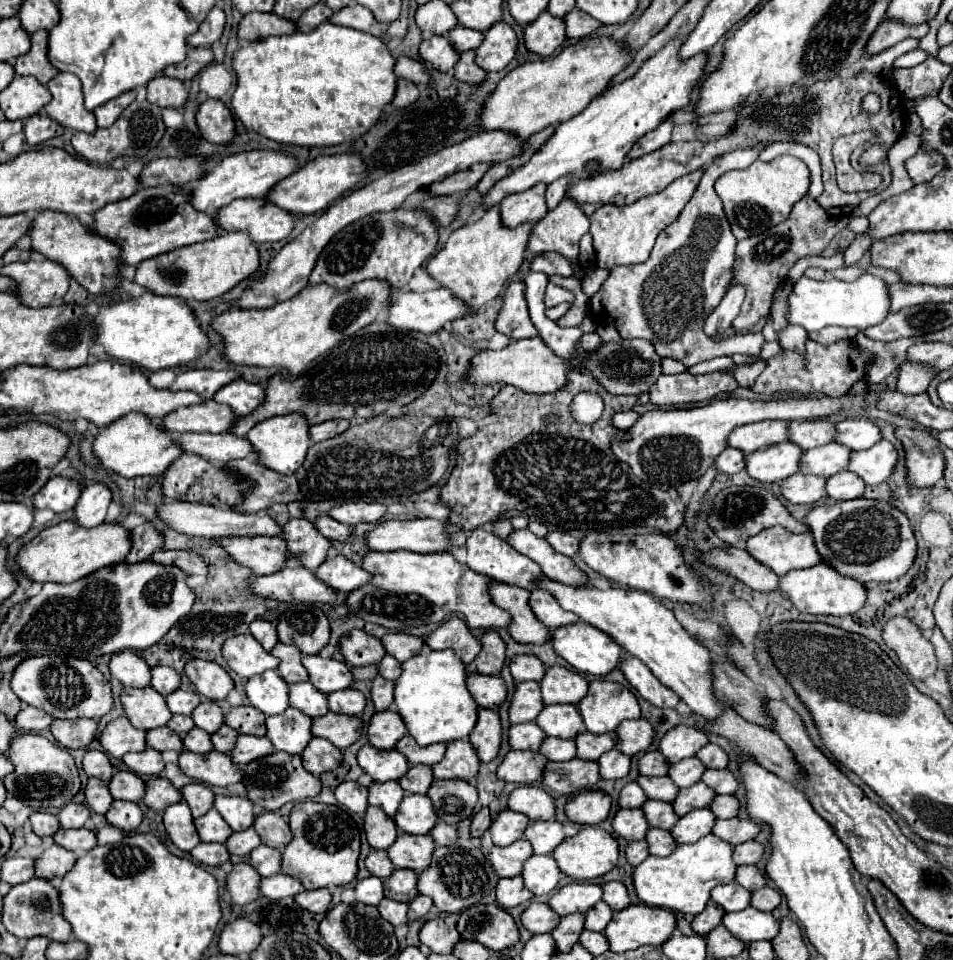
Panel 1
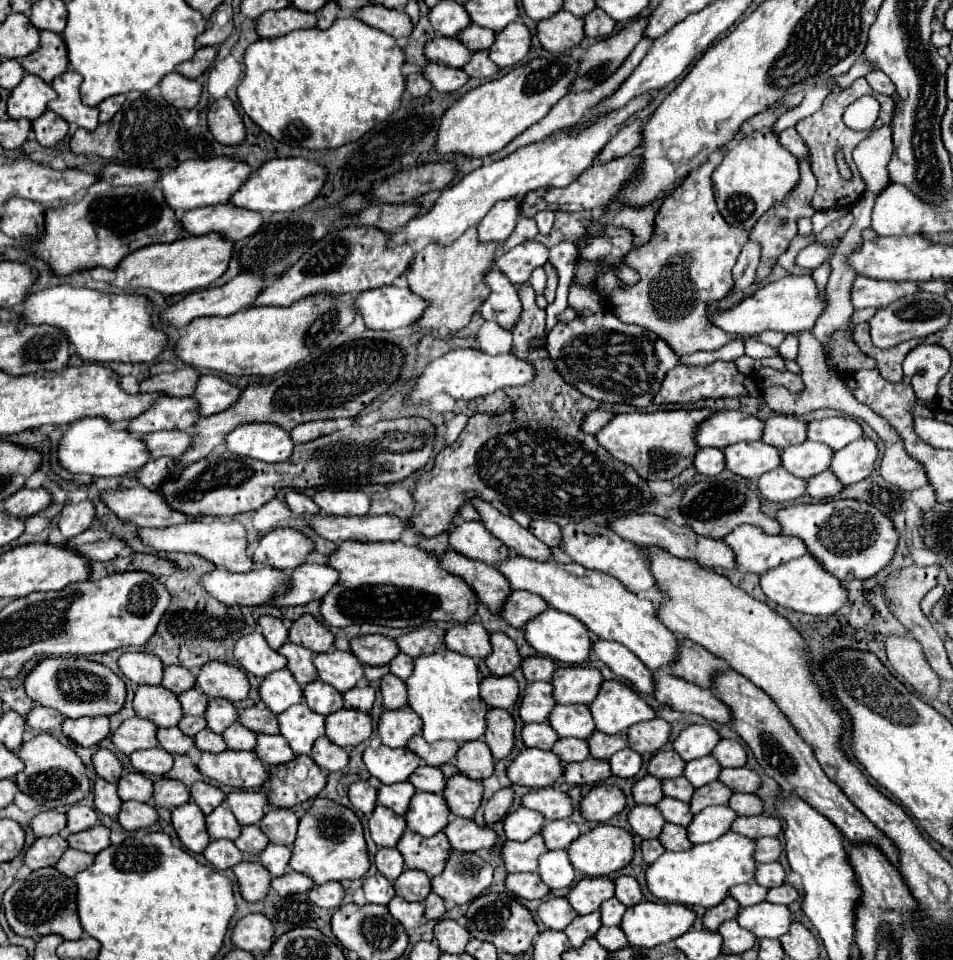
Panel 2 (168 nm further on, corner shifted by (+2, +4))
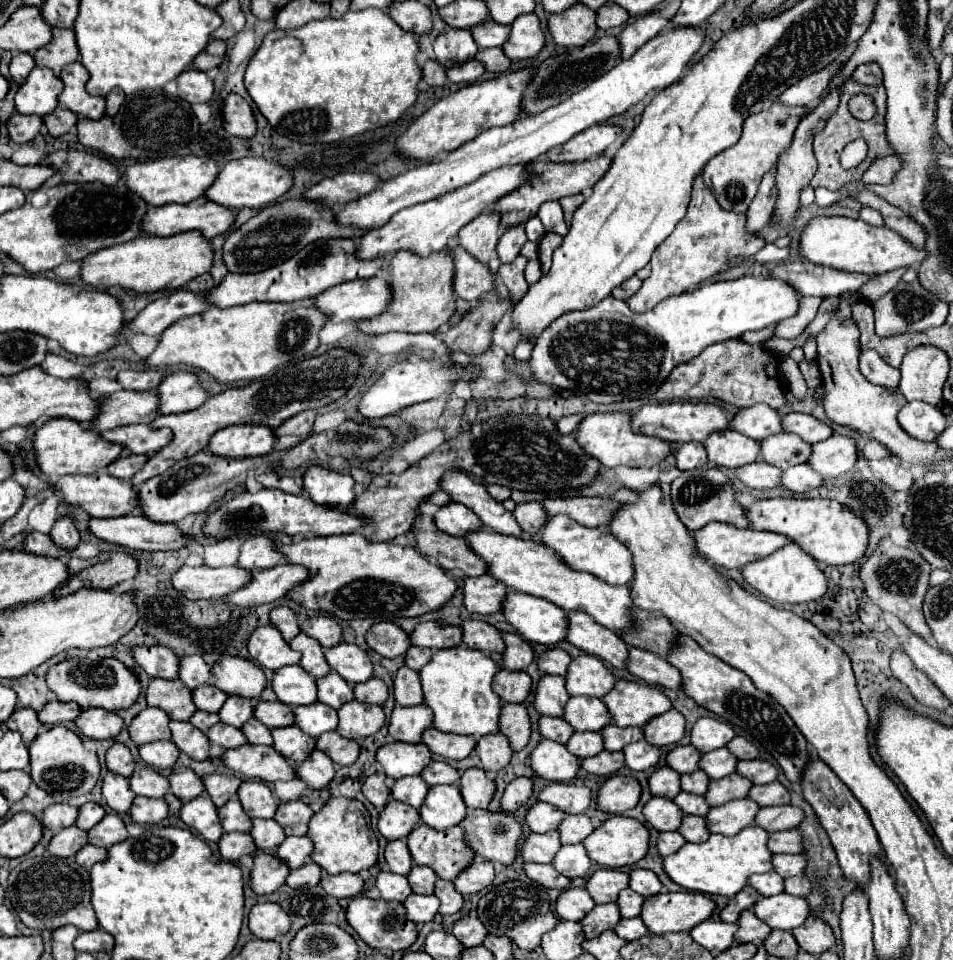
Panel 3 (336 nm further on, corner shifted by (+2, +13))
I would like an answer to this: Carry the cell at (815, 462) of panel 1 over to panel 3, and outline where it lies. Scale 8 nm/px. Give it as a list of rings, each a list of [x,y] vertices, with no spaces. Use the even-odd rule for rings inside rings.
[[[778,433],[776,437],[760,441],[760,445],[762,445],[760,459],[782,471],[806,463],[808,457],[812,455],[812,445],[794,433]]]

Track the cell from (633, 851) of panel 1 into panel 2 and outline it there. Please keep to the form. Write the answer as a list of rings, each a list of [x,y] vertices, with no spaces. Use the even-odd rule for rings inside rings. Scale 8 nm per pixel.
[[[644,840],[642,842],[642,856],[648,864],[656,862],[664,854],[664,846],[658,840]]]

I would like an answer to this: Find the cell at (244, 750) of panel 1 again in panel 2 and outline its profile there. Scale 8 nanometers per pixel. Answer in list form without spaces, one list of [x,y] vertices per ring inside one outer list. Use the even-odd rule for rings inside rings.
[[[258,734],[258,744],[254,750],[266,766],[276,766],[276,764],[288,764],[296,758],[292,754],[292,748],[288,742],[284,742],[284,736],[268,736],[268,734]]]

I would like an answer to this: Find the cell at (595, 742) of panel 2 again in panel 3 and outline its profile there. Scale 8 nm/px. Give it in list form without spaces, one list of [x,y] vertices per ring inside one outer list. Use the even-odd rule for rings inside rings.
[[[608,723],[606,727],[602,727],[600,735],[602,735],[602,739],[604,739],[604,749],[606,749],[606,751],[622,751],[624,745],[642,739],[642,729],[636,729],[636,727],[622,729],[622,727],[618,727],[618,725]]]

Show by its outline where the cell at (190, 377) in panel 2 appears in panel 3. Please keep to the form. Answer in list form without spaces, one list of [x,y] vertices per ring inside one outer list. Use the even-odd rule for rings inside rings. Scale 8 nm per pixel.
[[[148,369],[148,371],[122,371],[118,373],[118,383],[124,389],[132,391],[156,391],[158,385],[164,381],[164,371]]]

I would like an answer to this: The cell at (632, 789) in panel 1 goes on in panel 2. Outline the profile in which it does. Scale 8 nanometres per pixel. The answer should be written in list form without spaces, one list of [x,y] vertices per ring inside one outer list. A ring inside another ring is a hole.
[[[648,774],[634,784],[632,794],[634,794],[636,804],[658,804],[664,798],[662,782],[660,782],[660,778]]]

